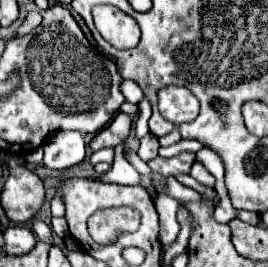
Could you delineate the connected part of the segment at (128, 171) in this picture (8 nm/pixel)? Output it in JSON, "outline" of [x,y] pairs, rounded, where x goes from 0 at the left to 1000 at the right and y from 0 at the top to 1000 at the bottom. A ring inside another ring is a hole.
{"outline":[[[444,539],[429,554],[429,607],[422,607],[414,637],[377,659],[377,682],[422,682],[422,689],[459,689],[459,697],[526,697],[526,704],[541,704],[519,682],[526,652],[466,599],[459,569],[466,569],[466,539]]]}

